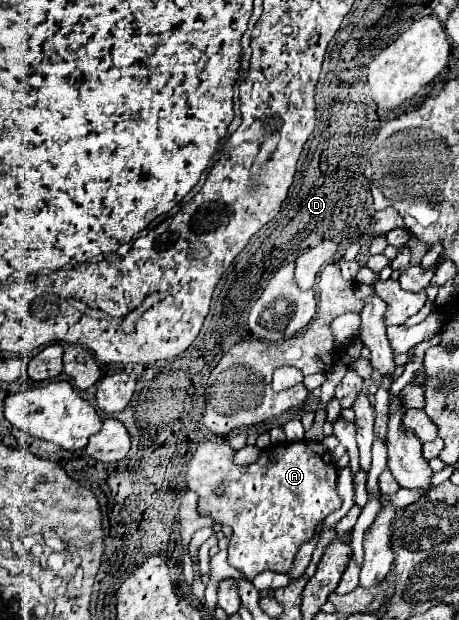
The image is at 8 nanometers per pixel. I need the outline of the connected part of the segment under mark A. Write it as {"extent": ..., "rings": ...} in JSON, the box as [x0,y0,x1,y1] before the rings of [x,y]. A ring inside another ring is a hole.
{"extent":[186,441,342,579],"rings":[[[204,441],[198,445],[192,459],[186,463],[186,485],[198,493],[198,511],[210,515],[220,525],[230,525],[234,529],[227,553],[228,563],[236,567],[246,579],[254,579],[262,571],[288,573],[292,569],[296,551],[300,543],[314,535],[316,525],[342,507],[342,499],[336,493],[336,467],[330,451],[318,441],[296,441],[280,447],[262,449],[260,457],[248,467],[234,463],[236,451],[226,441]]]}

